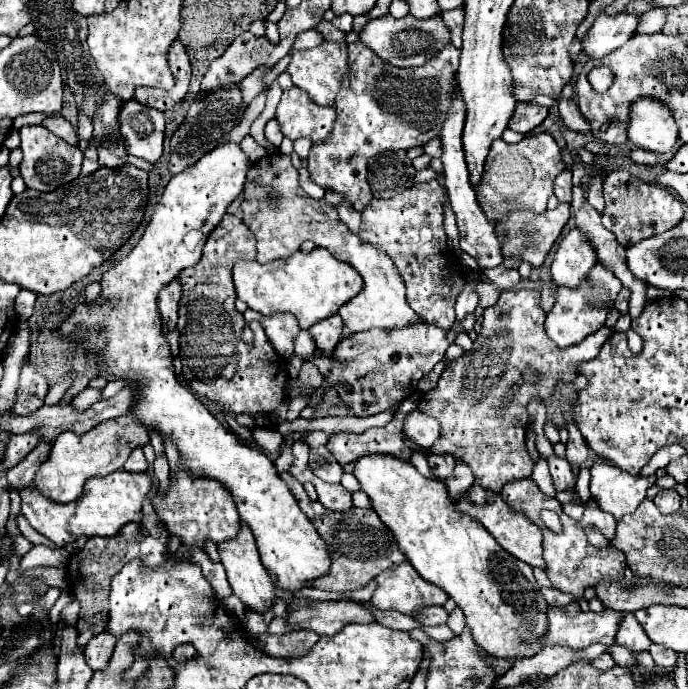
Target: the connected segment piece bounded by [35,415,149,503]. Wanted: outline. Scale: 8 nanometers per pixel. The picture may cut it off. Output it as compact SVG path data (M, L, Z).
M131 415L115 417L113 421L103 421L101 425L93 427L89 433L81 433L81 435L73 431L65 431L55 439L49 461L45 461L45 465L41 465L41 469L37 471L35 477L37 491L45 493L45 497L51 497L55 503L77 501L89 477L105 477L121 469L129 453L135 447L143 447L147 443L149 443L147 427L141 425Z

